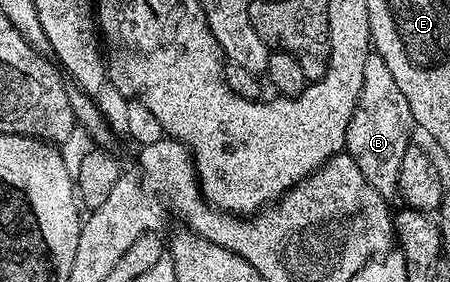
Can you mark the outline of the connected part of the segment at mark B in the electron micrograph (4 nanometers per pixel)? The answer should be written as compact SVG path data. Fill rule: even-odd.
M370 52L364 62L364 87L348 123L345 152L349 153L356 167L360 167L364 179L376 187L381 197L390 199L397 194L400 163L404 163L404 151L412 144L410 132L415 132L415 129L408 99L404 99L400 87L396 87L396 79L392 79L388 63L384 63L378 53Z

